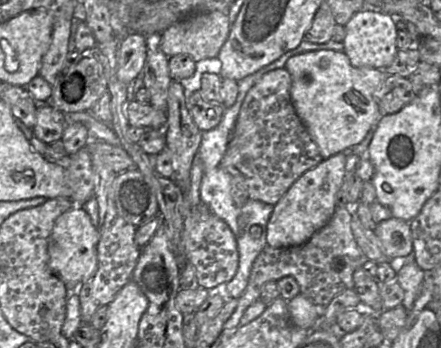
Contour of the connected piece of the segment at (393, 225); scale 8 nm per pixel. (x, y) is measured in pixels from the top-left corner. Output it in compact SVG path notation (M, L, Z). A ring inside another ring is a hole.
M391 217L377 223L374 230L380 242L380 248L389 258L405 257L413 251L409 222Z

